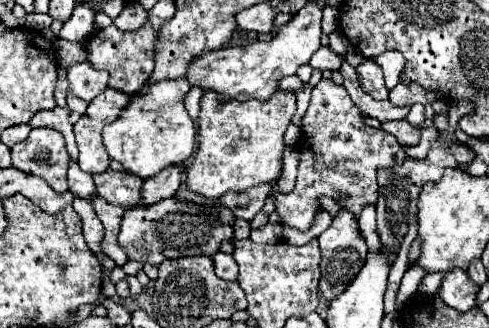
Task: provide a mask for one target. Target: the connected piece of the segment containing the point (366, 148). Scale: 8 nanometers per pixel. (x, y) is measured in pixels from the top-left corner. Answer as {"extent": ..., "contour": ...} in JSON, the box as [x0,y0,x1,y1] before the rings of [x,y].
{"extent":[270,79,408,231],"contour":[[[322,79],[314,87],[310,107],[302,117],[302,137],[296,149],[300,153],[300,165],[294,189],[282,193],[278,185],[274,185],[270,197],[274,199],[280,223],[298,231],[308,231],[314,225],[320,211],[318,199],[322,195],[338,199],[340,207],[352,211],[358,219],[366,205],[378,203],[378,171],[408,159],[394,135],[364,123],[364,115],[354,105],[348,91],[332,79]]]}

